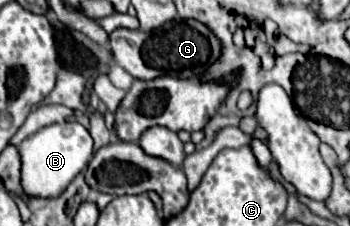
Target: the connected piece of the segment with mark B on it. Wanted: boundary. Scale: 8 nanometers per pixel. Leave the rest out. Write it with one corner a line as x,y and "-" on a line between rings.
62,121
46,125
18,145
20,153
20,185
30,199
54,199
74,181
74,177
88,165
92,157
92,137
78,121

